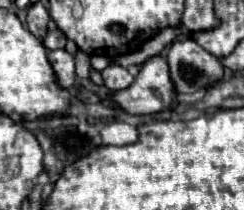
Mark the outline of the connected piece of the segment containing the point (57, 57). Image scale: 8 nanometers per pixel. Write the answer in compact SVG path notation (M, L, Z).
M53 50L47 54L49 62L55 72L55 80L59 82L61 88L71 88L75 84L75 66L73 66L73 56L67 54L65 50Z

